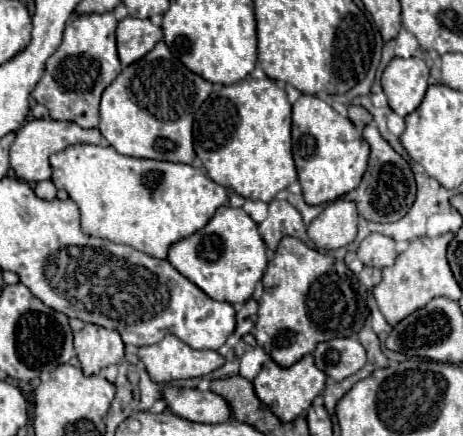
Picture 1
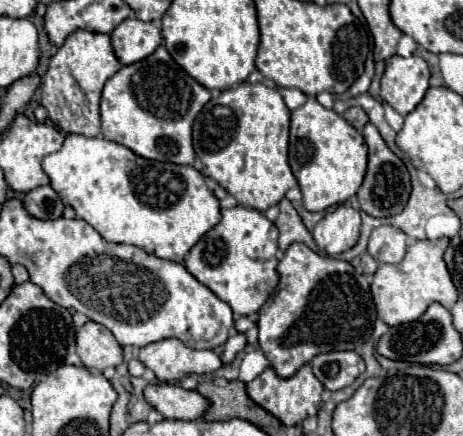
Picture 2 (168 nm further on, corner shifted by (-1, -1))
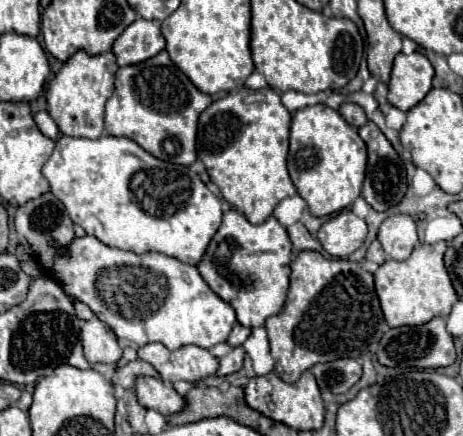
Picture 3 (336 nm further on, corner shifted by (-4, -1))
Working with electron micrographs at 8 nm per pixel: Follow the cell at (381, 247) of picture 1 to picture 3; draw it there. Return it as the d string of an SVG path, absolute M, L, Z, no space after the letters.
M406 214L388 216L378 230L378 240L392 260L406 260L418 244L416 222Z

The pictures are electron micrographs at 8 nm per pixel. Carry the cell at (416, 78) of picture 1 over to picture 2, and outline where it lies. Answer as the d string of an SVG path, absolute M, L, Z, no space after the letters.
M391 56L381 78L381 98L401 116L415 110L429 88L429 68L421 56Z

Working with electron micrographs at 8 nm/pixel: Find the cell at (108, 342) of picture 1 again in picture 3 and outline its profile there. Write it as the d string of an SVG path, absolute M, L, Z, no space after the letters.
M92 318L84 322L80 332L80 342L84 346L84 356L90 364L96 362L108 362L116 364L122 356L122 348L118 346L116 334L106 326L106 322Z

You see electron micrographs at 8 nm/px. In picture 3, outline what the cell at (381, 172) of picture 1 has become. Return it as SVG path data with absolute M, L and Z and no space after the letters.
M366 122L366 126L362 126L358 130L358 134L368 146L368 168L366 168L366 184L364 184L366 190L362 188L362 198L364 198L364 192L366 192L366 202L374 210L384 212L384 210L396 206L404 198L406 188L408 188L406 170L404 170L404 164L402 164L400 156L392 148L392 144L386 140L386 136L380 132L380 128L374 122Z

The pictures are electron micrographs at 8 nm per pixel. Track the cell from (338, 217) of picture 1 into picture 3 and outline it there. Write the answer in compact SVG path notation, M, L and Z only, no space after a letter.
M344 210L332 216L318 230L318 240L330 256L346 258L364 244L366 234L368 234L366 222L358 218L354 212Z

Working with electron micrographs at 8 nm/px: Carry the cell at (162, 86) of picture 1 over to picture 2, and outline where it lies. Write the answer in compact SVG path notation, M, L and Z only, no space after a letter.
M161 44L141 62L123 66L107 80L101 96L101 134L141 158L191 166L195 160L191 126L211 92L191 78Z

